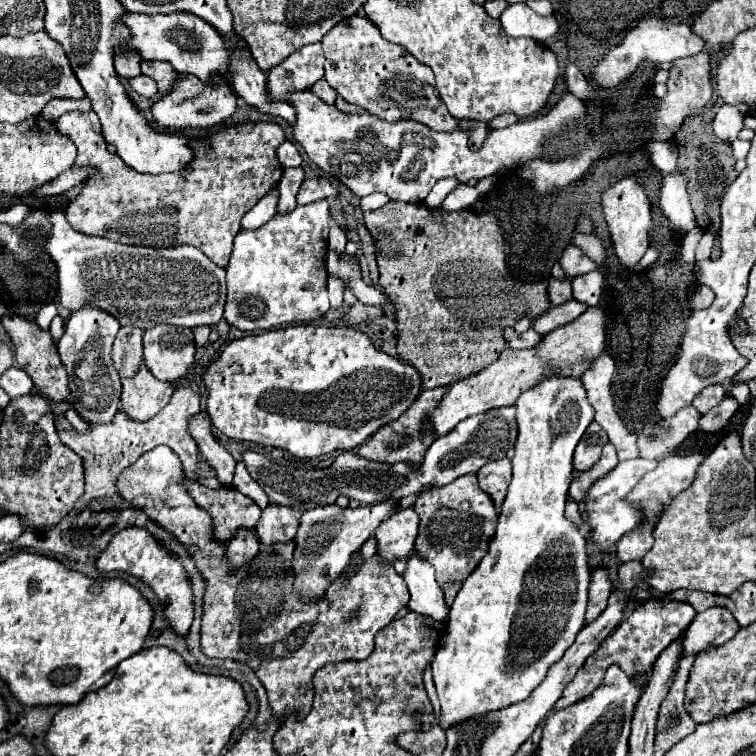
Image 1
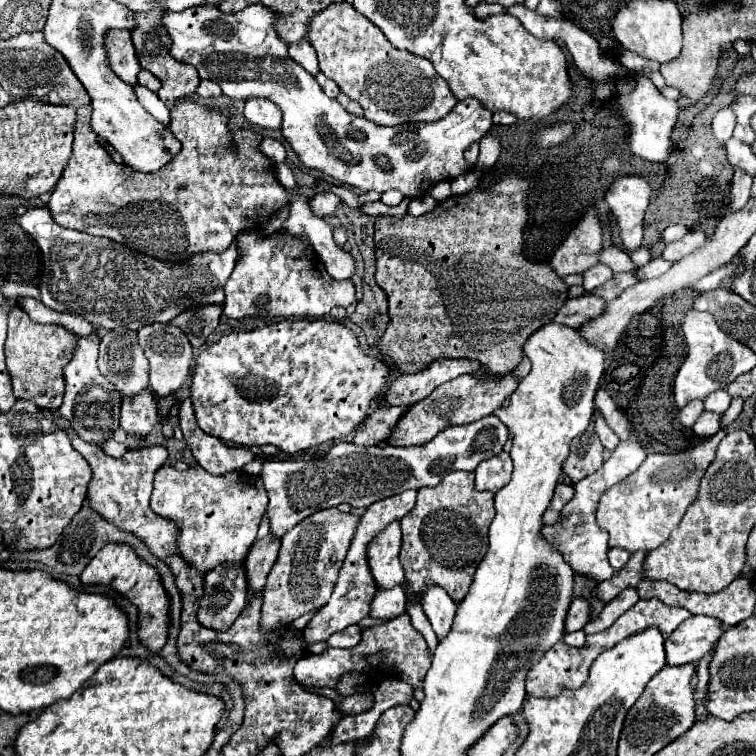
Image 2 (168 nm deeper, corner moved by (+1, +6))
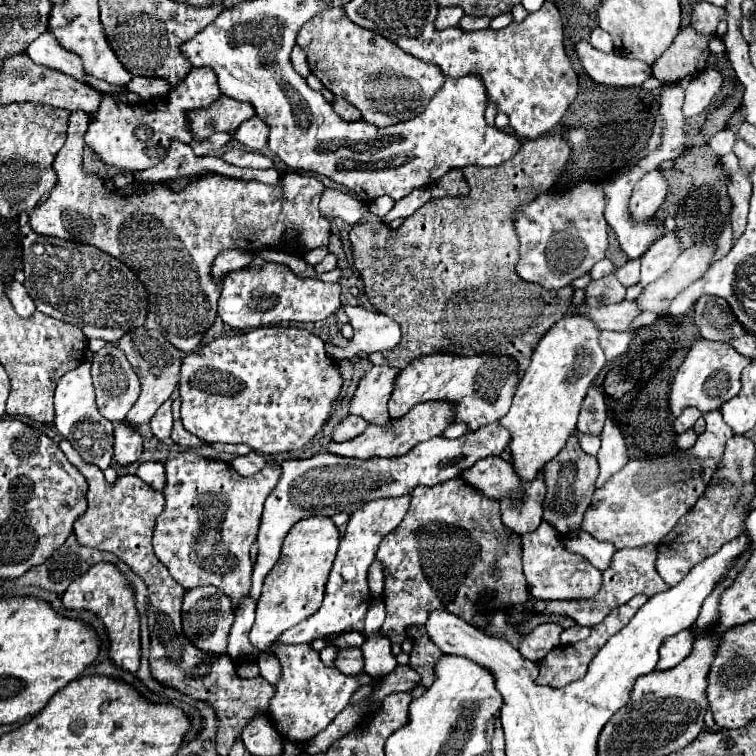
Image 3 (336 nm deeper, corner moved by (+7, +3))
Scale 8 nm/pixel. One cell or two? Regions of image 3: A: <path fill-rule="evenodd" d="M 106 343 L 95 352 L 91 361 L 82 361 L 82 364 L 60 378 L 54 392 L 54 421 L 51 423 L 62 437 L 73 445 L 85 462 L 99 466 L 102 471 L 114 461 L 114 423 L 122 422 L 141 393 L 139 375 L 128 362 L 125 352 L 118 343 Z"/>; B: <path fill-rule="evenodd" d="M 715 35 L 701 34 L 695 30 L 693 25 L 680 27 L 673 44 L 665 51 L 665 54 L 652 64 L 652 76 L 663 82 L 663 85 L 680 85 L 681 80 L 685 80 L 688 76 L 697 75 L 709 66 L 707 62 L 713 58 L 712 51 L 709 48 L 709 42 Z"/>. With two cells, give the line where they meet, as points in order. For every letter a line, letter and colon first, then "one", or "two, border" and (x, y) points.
A: two, border (90, 361), (89, 370), (92, 377), (96, 406), (100, 413), (113, 423)
B: one

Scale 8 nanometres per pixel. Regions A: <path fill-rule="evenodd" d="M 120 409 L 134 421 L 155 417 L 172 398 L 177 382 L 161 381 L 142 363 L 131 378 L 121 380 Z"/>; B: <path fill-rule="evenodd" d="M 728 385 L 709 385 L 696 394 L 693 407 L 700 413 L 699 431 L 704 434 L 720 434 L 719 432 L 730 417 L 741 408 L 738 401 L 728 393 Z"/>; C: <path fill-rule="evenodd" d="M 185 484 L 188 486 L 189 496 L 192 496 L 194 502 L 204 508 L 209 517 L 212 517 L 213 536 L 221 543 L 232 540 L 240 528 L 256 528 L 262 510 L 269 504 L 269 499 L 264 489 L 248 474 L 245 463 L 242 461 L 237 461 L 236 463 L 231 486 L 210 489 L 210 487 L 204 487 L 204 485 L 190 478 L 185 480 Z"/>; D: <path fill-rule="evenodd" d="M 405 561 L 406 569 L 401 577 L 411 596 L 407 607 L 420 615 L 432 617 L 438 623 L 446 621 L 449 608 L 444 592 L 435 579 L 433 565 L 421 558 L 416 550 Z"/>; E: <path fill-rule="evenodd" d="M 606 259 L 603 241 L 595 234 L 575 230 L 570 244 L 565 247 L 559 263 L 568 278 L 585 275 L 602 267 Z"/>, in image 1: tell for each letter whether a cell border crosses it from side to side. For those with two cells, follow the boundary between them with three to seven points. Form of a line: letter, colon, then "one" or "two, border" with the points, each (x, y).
A: one
B: two, border (728, 393), (717, 404), (700, 415)
C: two, border (231, 486), (249, 496), (261, 510)
D: one
E: two, border (570, 244), (578, 246), (598, 266)

